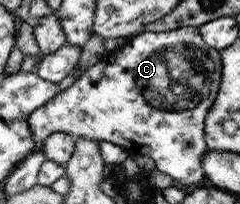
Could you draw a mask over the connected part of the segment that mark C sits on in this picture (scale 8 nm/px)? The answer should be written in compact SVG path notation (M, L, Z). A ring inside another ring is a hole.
M183 26L181 28L169 31L163 31L160 33L146 32L139 33L131 38L130 42L127 42L119 51L115 51L113 54L105 52L105 55L100 59L97 64L94 64L91 68L84 70L82 75L77 77L77 80L71 83L69 88L66 88L64 92L60 92L58 96L46 105L35 110L30 115L29 123L30 129L34 133L35 142L40 142L41 146L47 141L48 137L51 137L55 132L64 132L72 137L92 138L93 140L107 141L121 146L128 156L149 156L151 160L154 160L156 168L161 172L165 172L167 176L171 176L172 180L177 185L194 185L200 186L206 184L205 173L203 170L203 157L208 151L206 140L204 139L204 127L207 113L214 104L215 97L220 89L220 78L222 75L222 58L219 50L215 50L205 44L202 39L198 27L195 26Z

